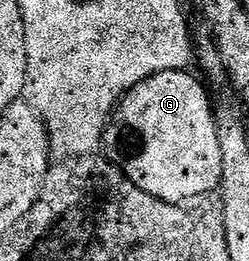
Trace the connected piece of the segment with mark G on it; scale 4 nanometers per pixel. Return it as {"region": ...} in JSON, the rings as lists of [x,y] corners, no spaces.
{"region":[[[177,69],[144,79],[124,94],[106,126],[105,156],[140,191],[170,205],[201,199],[222,184],[222,156],[212,97],[210,101],[207,86],[192,74]]]}

